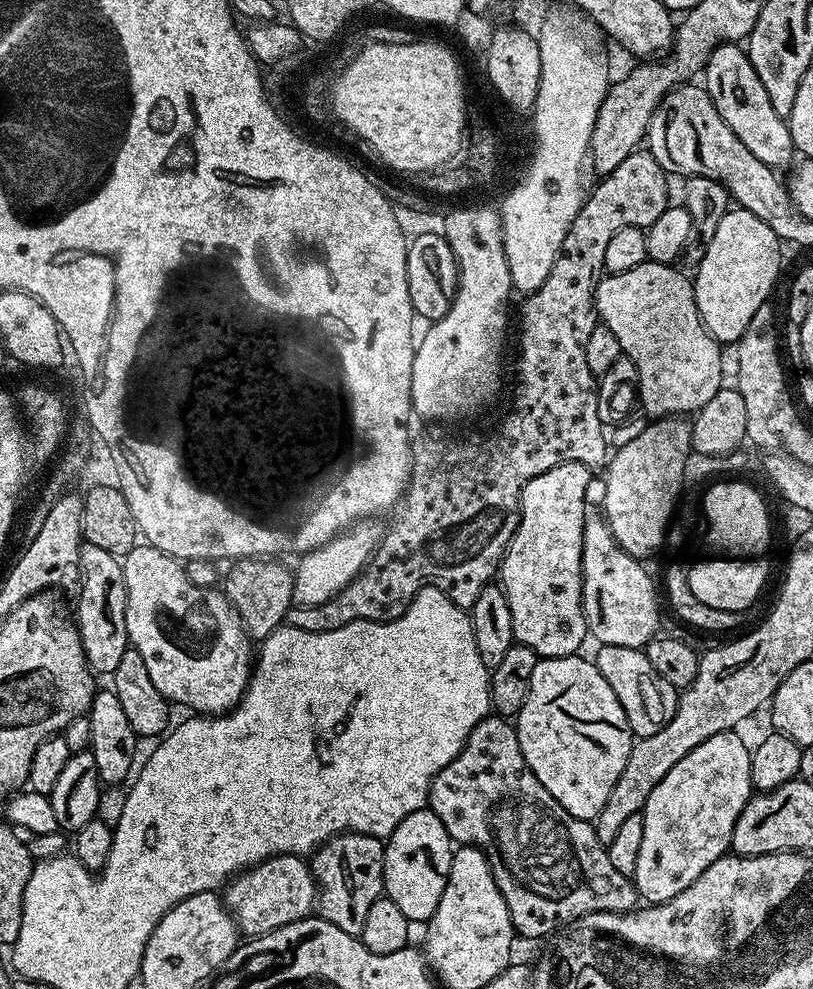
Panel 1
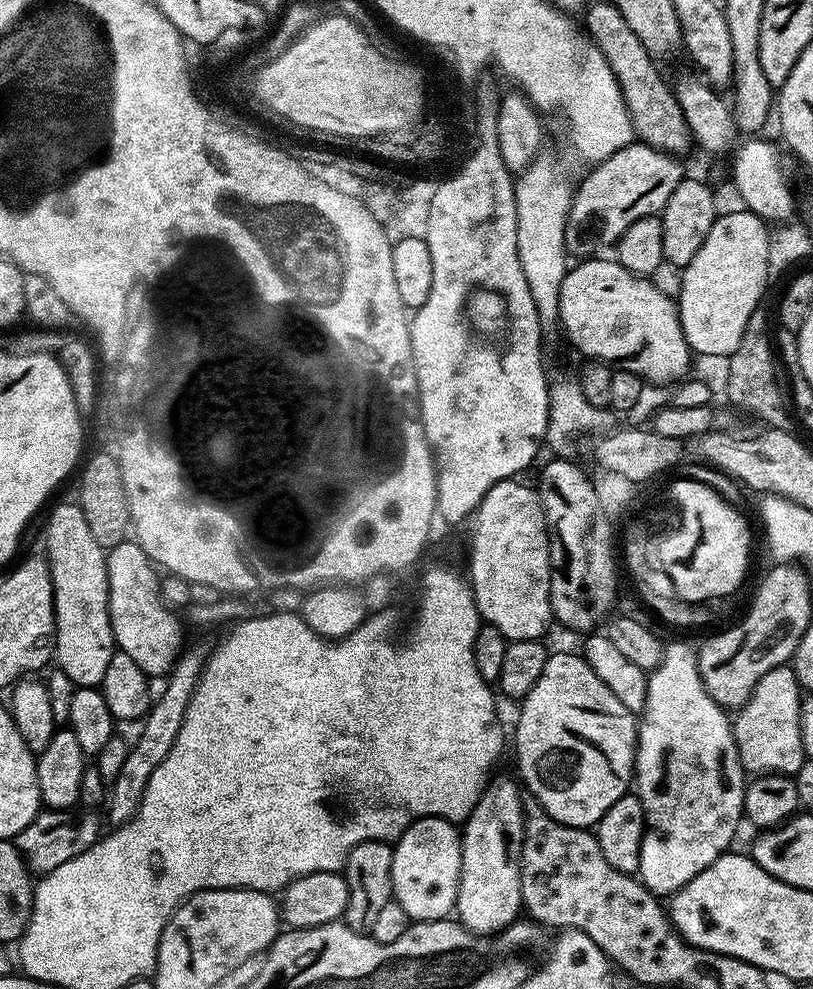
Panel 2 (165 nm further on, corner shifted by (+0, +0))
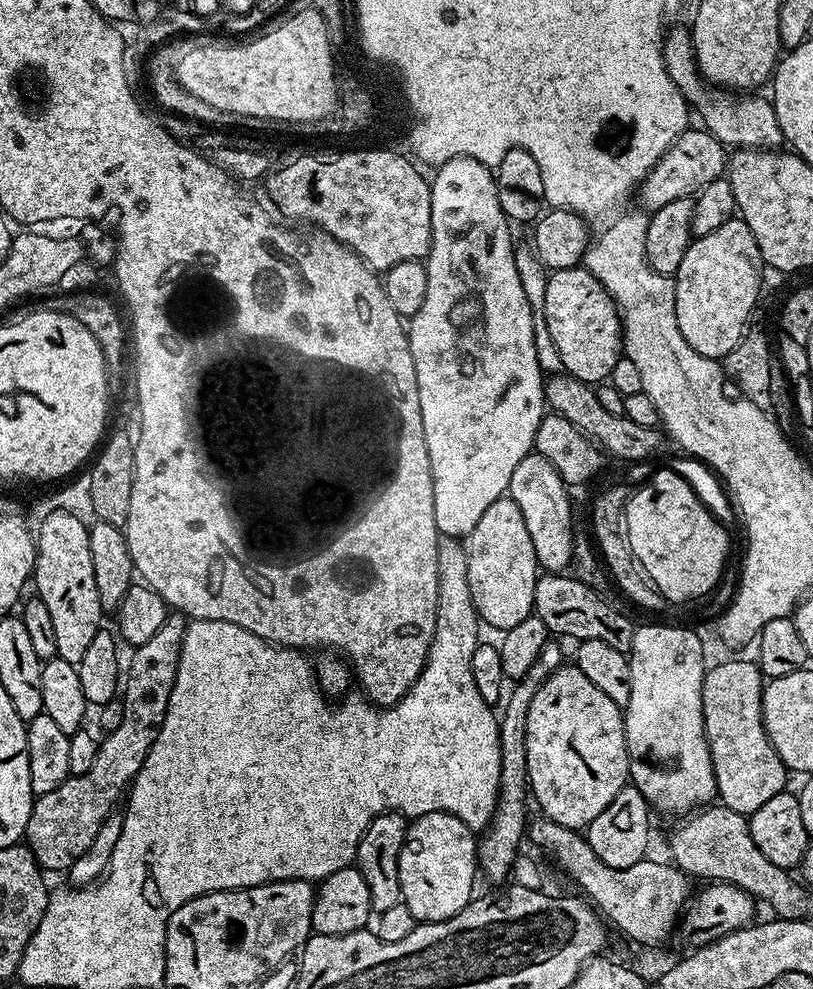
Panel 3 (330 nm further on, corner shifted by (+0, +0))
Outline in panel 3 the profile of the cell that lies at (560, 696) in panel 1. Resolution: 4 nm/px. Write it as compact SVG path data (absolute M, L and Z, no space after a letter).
M561 666L557 672L550 674L550 678L546 678L546 682L542 682L538 694L534 694L534 702L530 702L530 714L526 718L526 762L528 763L530 796L534 804L537 804L544 811L541 813L547 819L558 822L567 828L587 829L588 824L594 822L594 818L598 818L598 814L602 814L602 810L606 810L606 806L610 806L610 802L614 802L616 795L624 789L630 780L628 774L628 747L624 737L624 714L621 705L610 702L608 695L602 694L602 690L598 690L598 686L594 686L594 682L590 682L590 678L586 678L586 674L582 674L580 668Z

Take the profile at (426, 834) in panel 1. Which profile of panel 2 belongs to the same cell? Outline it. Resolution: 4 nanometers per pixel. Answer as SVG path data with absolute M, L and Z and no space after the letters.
M441 816L415 820L395 841L392 850L392 895L406 910L409 921L442 920L453 915L460 889L460 837L457 825Z

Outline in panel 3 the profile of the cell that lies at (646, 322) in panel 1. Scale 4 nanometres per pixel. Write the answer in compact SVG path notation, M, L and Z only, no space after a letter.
M583 266L575 268L557 268L549 275L546 282L546 306L544 307L546 318L546 336L552 339L552 348L560 359L560 364L567 375L581 380L589 386L599 385L611 377L617 360L622 356L622 325L620 312L616 309L616 303L610 298L610 294L604 289L598 280L588 273Z

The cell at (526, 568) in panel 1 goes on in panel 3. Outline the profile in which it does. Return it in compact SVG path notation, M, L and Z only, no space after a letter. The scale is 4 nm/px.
M510 498L495 500L486 506L486 514L478 518L478 526L463 541L468 555L466 578L470 578L470 598L476 607L476 615L485 625L506 630L510 626L518 626L522 618L533 615L534 586L538 579L538 565L534 554L534 542L530 542L530 530L526 530L526 522L522 518L522 510Z

